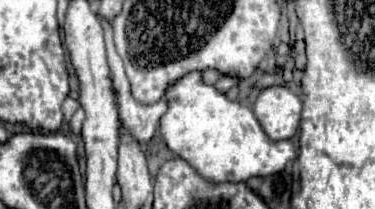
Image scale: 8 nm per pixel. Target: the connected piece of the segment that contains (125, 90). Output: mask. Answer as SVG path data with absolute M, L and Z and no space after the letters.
M102 22L104 28L104 38L106 38L106 54L108 54L108 64L112 70L112 80L116 88L116 98L118 98L118 112L120 112L120 124L126 128L134 140L140 144L148 144L158 128L158 120L164 116L168 104L166 100L160 100L152 106L140 104L132 98L130 94L130 84L124 74L124 64L114 48L114 34L112 26L108 22Z

